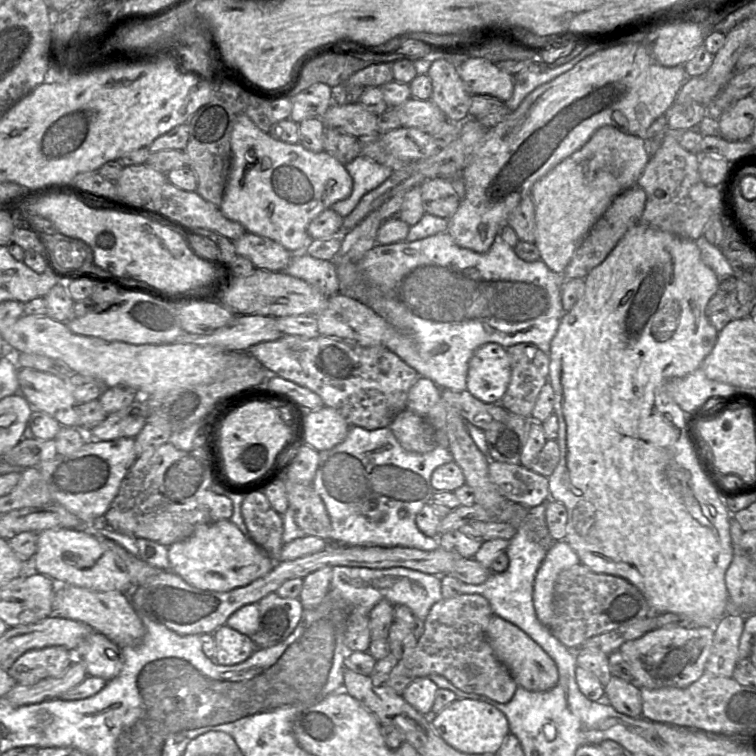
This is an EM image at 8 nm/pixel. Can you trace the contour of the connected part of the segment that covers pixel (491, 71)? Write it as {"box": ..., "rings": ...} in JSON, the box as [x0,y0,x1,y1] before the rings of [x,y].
{"box":[457,57,514,102],"rings":[[[469,57],[457,69],[471,95],[492,96],[503,102],[509,100],[513,95],[514,76],[500,69],[496,63],[481,57]]]}

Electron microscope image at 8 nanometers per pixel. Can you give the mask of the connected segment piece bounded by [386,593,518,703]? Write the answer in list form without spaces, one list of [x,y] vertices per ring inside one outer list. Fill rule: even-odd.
[[[480,594],[442,598],[424,620],[424,632],[413,652],[398,661],[386,685],[401,695],[415,679],[439,674],[464,692],[485,695],[499,703],[509,702],[518,685],[489,642],[487,627],[493,614],[489,601]]]

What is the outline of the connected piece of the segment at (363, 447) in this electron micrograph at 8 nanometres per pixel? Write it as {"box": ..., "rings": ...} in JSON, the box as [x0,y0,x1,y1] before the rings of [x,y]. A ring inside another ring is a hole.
{"box":[312,426,453,551],"rings":[[[351,426],[340,444],[319,452],[312,482],[331,521],[328,542],[344,546],[405,547],[425,551],[439,548],[439,536],[424,535],[415,520],[423,506],[433,500],[432,472],[453,460],[449,448],[441,446],[425,454],[405,450],[389,427],[367,430]]]}

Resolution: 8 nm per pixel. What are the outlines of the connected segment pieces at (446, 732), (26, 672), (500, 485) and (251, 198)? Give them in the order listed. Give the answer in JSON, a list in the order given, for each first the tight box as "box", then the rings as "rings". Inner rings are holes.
[{"box":[430,698,510,754],"rings":[[[458,698],[442,711],[430,715],[439,736],[455,749],[467,754],[497,754],[510,733],[505,714],[496,707],[471,698]]]},{"box":[8,646,72,685],"rings":[[[61,646],[29,650],[8,669],[17,684],[33,685],[42,679],[61,675],[72,663],[70,651]]]},{"box":[489,460,550,508],"rings":[[[490,460],[489,478],[504,497],[532,508],[550,499],[548,477],[519,464]]]},{"box":[219,114,353,254],"rings":[[[240,114],[236,117],[231,133],[231,150],[232,150],[232,165],[228,175],[228,181],[222,198],[222,202],[219,206],[221,212],[225,217],[230,220],[236,221],[244,226],[244,228],[250,232],[263,237],[270,238],[275,242],[284,246],[293,254],[303,252],[310,242],[314,239],[310,238],[307,233],[309,223],[317,217],[322,211],[331,209],[331,206],[340,201],[348,198],[352,192],[353,180],[350,174],[347,172],[345,166],[339,162],[336,158],[331,156],[328,152],[322,151],[319,153],[311,152],[305,149],[300,143],[290,144],[282,142],[272,138],[268,133],[261,131],[252,120],[245,114]]]}]

